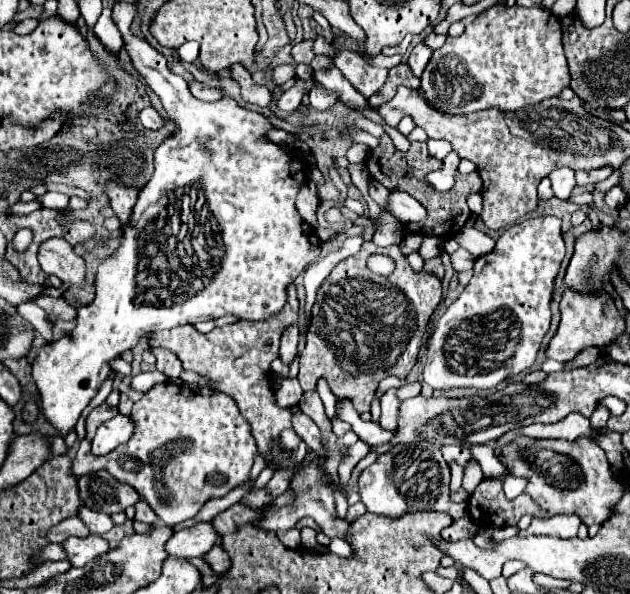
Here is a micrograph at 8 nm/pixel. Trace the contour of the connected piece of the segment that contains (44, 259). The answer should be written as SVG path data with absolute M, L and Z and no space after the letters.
M62 237L46 239L38 249L38 263L42 271L48 275L56 275L62 281L70 281L72 285L84 285L84 269L86 263L78 257L72 245Z

